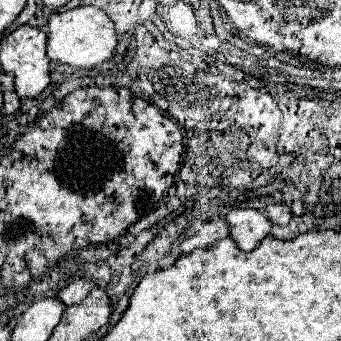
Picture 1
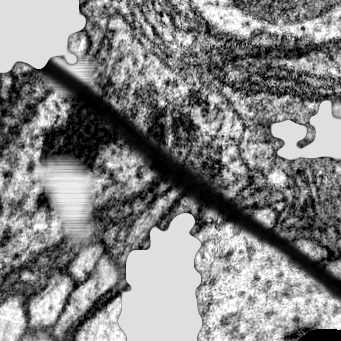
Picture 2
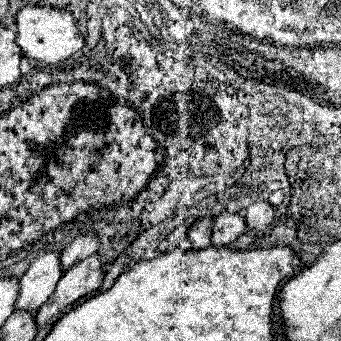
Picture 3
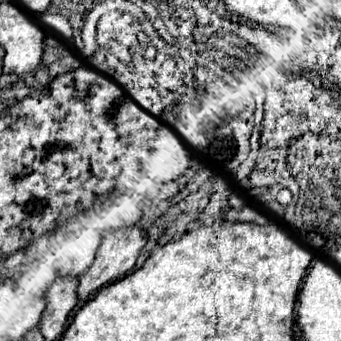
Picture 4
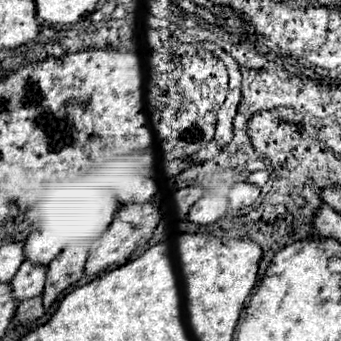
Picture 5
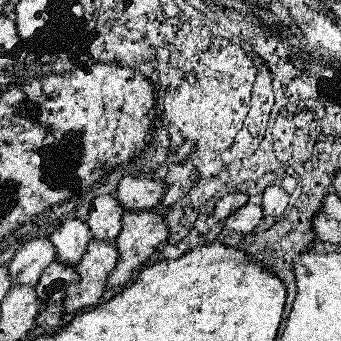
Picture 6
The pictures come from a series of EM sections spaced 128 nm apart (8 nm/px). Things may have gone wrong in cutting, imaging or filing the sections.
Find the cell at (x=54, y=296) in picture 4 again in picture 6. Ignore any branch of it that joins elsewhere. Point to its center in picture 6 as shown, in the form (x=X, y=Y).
(x=101, y=258)

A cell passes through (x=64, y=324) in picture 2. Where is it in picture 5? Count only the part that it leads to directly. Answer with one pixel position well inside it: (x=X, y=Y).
(x=136, y=224)

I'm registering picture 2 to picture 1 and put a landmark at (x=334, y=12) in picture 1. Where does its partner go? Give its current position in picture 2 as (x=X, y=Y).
(x=313, y=8)

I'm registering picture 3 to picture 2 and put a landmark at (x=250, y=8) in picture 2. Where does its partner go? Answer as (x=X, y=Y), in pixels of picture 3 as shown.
(x=255, y=12)

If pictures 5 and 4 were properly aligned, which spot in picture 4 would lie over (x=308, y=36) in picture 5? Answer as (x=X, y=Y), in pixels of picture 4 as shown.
(x=333, y=44)

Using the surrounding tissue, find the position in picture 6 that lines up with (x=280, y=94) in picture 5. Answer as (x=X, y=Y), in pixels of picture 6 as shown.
(x=311, y=98)

